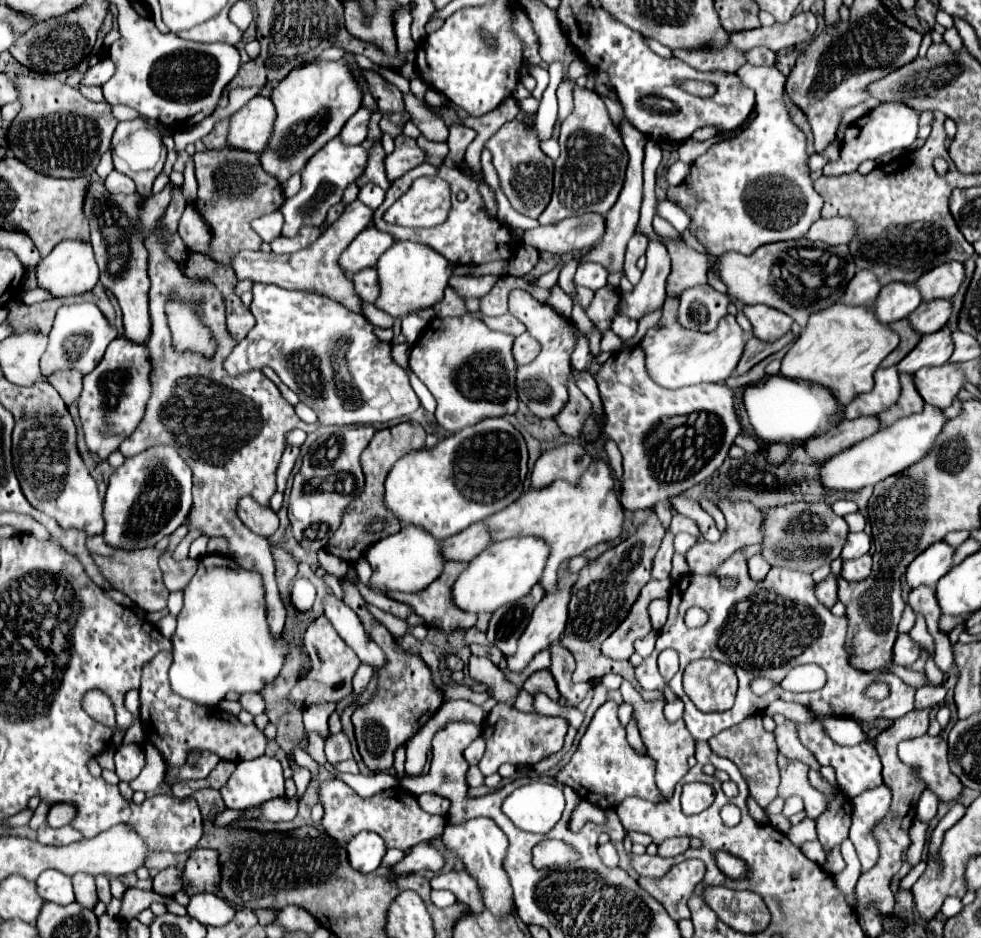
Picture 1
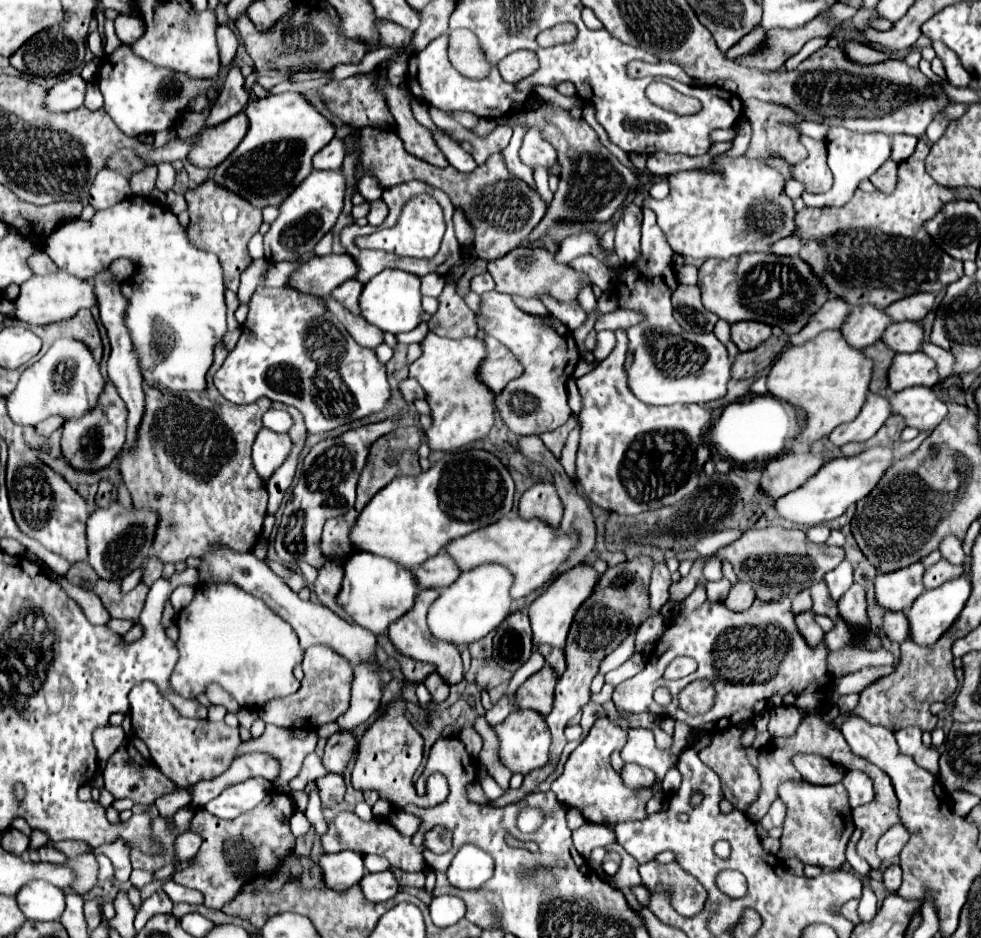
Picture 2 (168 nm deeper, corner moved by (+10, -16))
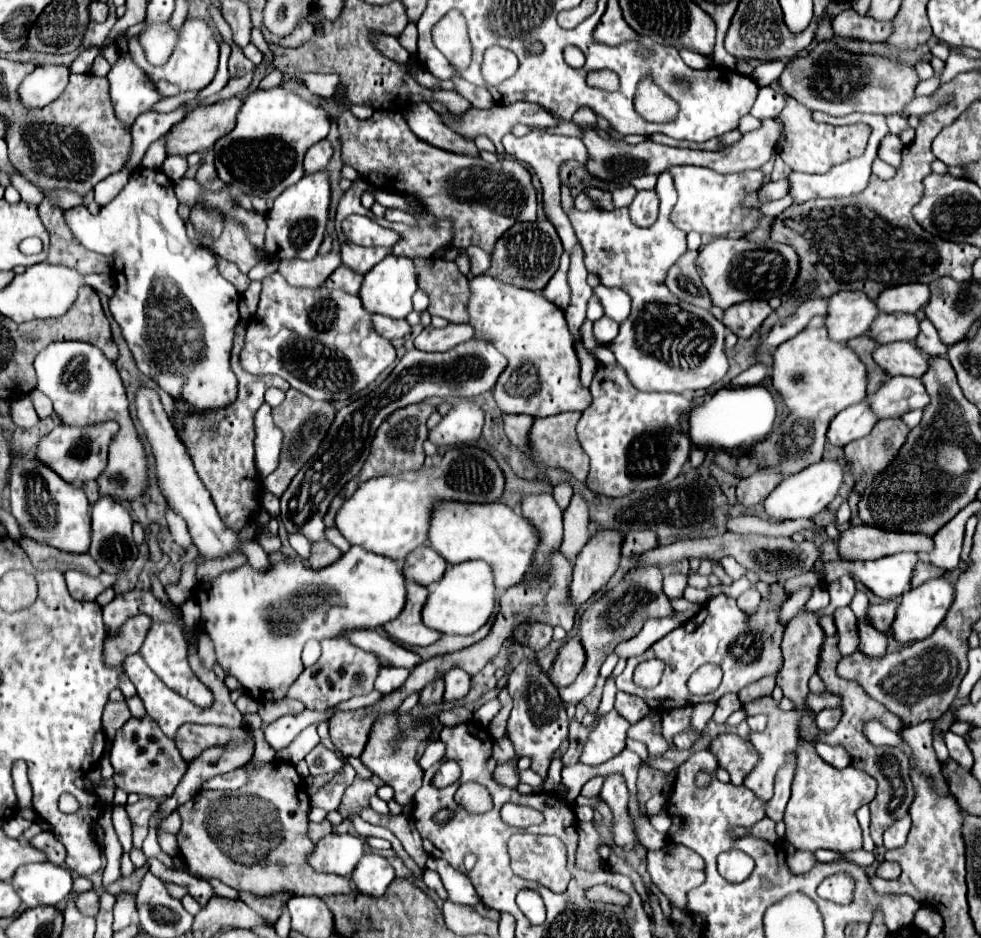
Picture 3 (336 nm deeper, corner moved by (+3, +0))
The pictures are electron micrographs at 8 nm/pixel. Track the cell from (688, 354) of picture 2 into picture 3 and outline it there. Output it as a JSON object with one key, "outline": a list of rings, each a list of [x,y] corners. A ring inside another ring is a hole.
{"outline":[[[669,172],[659,174],[655,192],[659,196],[659,216],[657,216],[657,222],[649,228],[633,226],[633,222],[629,220],[627,208],[611,210],[611,212],[607,210],[579,212],[577,208],[573,208],[571,212],[567,212],[567,216],[571,220],[571,226],[575,228],[575,234],[579,236],[579,242],[583,244],[587,270],[595,272],[601,278],[601,284],[617,286],[625,290],[633,300],[631,314],[621,324],[619,336],[607,346],[611,348],[617,362],[627,372],[633,386],[645,392],[687,392],[687,390],[709,388],[729,372],[729,360],[725,356],[725,326],[709,310],[703,310],[679,300],[665,286],[667,268],[671,268],[671,264],[675,264],[675,260],[681,254],[685,254],[687,242],[685,242],[685,232],[681,232],[669,222],[669,212],[677,202],[677,192],[673,188],[673,180]]]}

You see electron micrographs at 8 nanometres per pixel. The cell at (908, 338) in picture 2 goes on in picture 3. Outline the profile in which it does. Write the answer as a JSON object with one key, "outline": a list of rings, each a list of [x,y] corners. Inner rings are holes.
{"outline":[[[879,314],[871,324],[871,336],[879,344],[895,342],[895,340],[915,340],[919,334],[919,320],[915,314]]]}

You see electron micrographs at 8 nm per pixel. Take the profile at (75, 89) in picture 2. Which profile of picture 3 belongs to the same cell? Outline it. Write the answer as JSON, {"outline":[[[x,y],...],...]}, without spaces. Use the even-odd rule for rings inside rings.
{"outline":[[[39,66],[19,86],[19,96],[27,106],[47,106],[63,94],[63,88],[69,84],[69,76],[69,66]]]}

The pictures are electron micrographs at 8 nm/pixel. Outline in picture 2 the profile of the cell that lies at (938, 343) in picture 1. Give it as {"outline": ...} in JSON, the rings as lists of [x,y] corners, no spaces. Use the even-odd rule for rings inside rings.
{"outline":[[[924,352],[914,354],[896,354],[892,366],[888,368],[888,388],[900,392],[910,386],[936,386],[936,364],[924,356]]]}

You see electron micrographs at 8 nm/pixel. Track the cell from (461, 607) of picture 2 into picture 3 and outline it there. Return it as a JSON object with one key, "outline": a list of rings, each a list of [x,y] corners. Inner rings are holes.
{"outline":[[[469,560],[447,568],[441,580],[429,584],[429,598],[423,606],[423,622],[443,634],[473,634],[495,610],[495,584],[491,566],[483,560]]]}

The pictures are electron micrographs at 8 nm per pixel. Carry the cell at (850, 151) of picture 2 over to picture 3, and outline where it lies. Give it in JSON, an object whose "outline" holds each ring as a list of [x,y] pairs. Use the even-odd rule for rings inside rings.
{"outline":[[[815,112],[813,118],[817,122],[825,122],[825,124],[857,124],[857,122],[863,122],[863,124],[869,124],[873,128],[871,132],[871,138],[869,138],[869,144],[865,148],[865,152],[857,158],[851,158],[849,162],[843,162],[843,164],[837,164],[833,166],[827,174],[809,174],[807,180],[805,180],[805,174],[803,172],[791,172],[789,174],[789,180],[791,180],[791,190],[789,194],[793,194],[795,198],[795,204],[799,202],[805,202],[805,200],[813,200],[813,198],[843,198],[843,196],[853,196],[853,194],[859,194],[867,182],[869,182],[869,176],[871,176],[871,164],[873,160],[877,158],[877,150],[879,150],[879,144],[883,140],[883,136],[889,134],[889,126],[887,126],[887,120],[885,116],[879,116],[879,114],[847,114],[843,118],[833,118],[833,116],[827,116],[823,112]]]}

